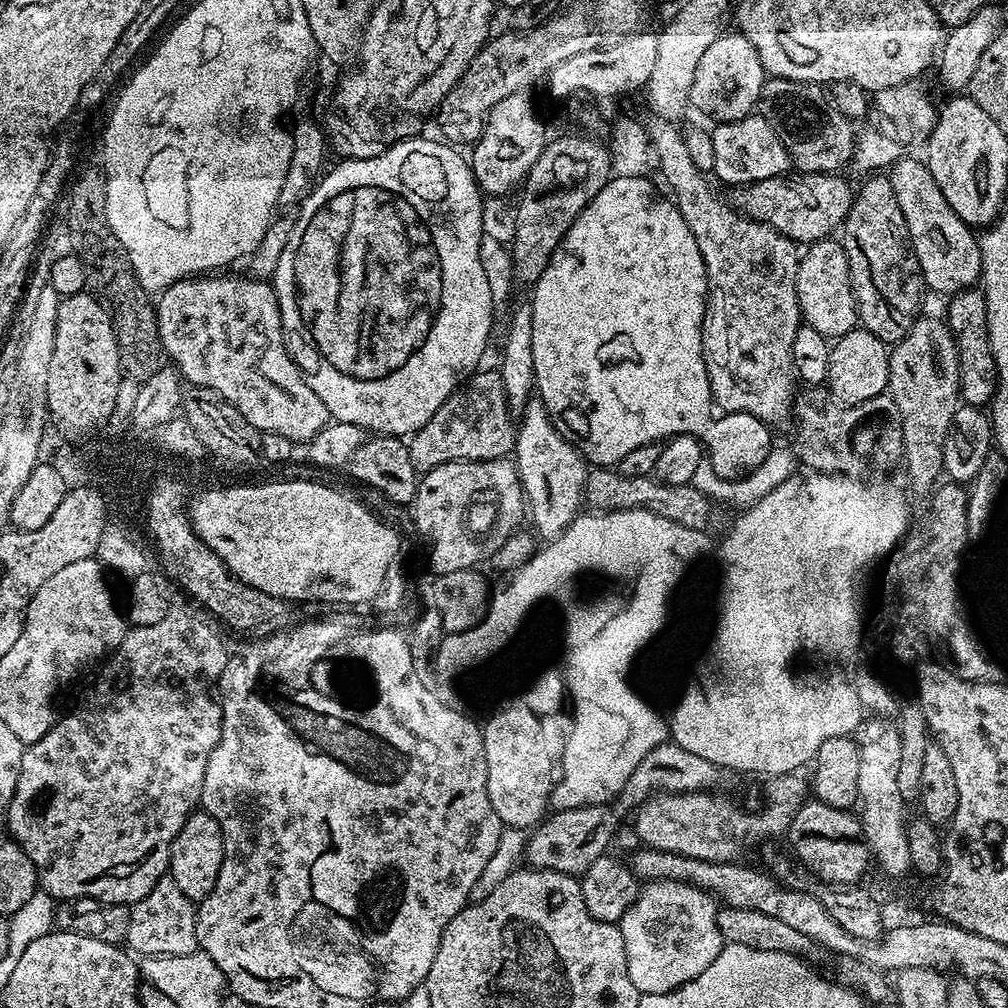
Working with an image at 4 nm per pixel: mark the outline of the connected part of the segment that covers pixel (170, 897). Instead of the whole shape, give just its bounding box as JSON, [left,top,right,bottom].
[127,878,197,956]

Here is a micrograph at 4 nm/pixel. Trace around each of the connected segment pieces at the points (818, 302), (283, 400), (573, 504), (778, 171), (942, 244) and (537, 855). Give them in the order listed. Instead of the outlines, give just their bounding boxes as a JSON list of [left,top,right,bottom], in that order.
[[796,239,857,338],[155,274,330,442],[514,398,590,538],[711,114,792,186],[887,158,983,298],[523,803,620,876]]

